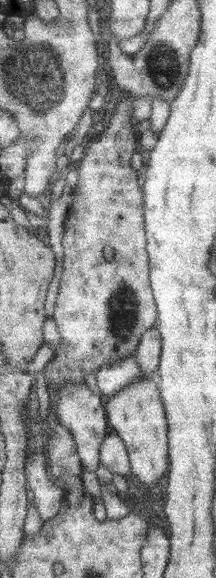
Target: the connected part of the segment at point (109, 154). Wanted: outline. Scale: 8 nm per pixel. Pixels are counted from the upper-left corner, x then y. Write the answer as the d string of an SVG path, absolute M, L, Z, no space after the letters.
M126 93L116 107L110 126L100 132L99 139L87 143L86 155L81 159L80 182L76 187L74 204L67 217L67 232L63 238L65 247L64 273L60 281L60 291L56 300L55 322L62 336L62 344L56 357L46 366L46 379L51 396L48 421L53 432L48 438L47 457L50 473L57 480L65 475L83 475L84 465L80 457L80 447L73 432L59 422L57 405L61 401L62 390L68 386L85 386L87 375L97 375L107 363L119 363L136 355L143 335L155 329L160 311L156 292L152 284L152 259L148 250L146 230L145 193L139 185L138 155L141 152L140 133L133 115L135 96Z

